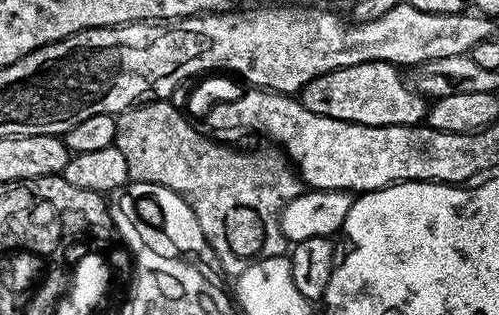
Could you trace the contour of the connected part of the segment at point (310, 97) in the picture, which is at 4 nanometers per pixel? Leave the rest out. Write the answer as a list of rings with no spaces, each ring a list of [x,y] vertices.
[[[361,63],[360,65],[348,65],[337,67],[334,71],[325,71],[318,75],[308,85],[304,85],[300,92],[300,100],[312,113],[320,114],[322,117],[332,117],[349,123],[360,125],[372,125],[373,127],[396,127],[406,125],[415,118],[414,104],[416,99],[401,82],[394,80],[391,64],[389,63]]]

